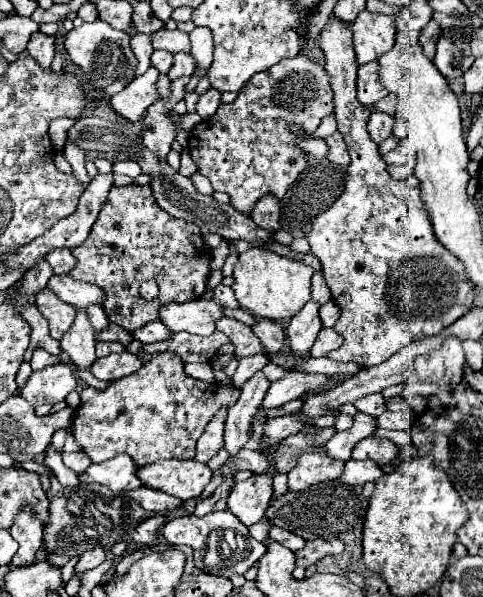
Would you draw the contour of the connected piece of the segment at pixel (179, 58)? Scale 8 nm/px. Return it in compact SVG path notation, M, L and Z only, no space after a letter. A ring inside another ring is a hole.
M175 53L173 55L173 67L169 71L169 79L179 79L183 75L191 75L193 73L193 67L195 67L195 61L189 53Z

